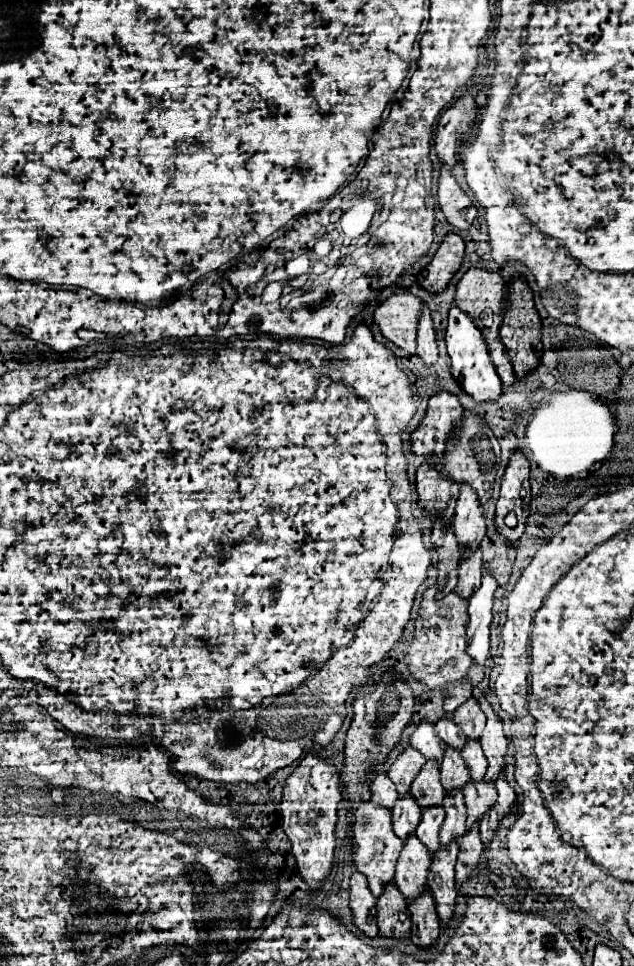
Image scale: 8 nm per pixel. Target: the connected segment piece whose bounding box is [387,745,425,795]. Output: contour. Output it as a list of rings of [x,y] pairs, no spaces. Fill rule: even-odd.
[[[407,745],[407,747],[397,755],[397,759],[395,759],[395,763],[391,765],[391,769],[387,771],[387,775],[389,775],[389,779],[395,783],[399,795],[409,793],[411,779],[415,779],[415,775],[417,775],[419,769],[423,767],[423,763],[425,763],[425,757],[423,757],[413,745]]]

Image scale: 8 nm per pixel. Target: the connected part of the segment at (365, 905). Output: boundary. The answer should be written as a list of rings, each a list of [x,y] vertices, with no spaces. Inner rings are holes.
[[[359,871],[351,875],[351,901],[349,901],[355,917],[355,925],[369,937],[379,933],[377,929],[377,899],[369,891],[367,877]]]

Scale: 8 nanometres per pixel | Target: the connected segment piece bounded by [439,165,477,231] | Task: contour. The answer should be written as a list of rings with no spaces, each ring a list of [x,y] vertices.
[[[447,165],[441,167],[439,177],[439,205],[451,225],[455,225],[459,231],[467,231],[477,215],[477,209],[473,201],[467,197],[467,193],[459,187],[455,181],[451,169]]]

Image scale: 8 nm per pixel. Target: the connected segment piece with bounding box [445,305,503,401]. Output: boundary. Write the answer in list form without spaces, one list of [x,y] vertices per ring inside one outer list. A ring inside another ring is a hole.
[[[451,305],[449,309],[449,325],[447,325],[447,353],[451,357],[451,373],[453,377],[461,383],[461,387],[475,399],[475,401],[487,401],[487,399],[497,399],[499,391],[503,389],[501,379],[491,363],[487,343],[483,339],[483,333],[479,327],[467,317],[457,305]]]

